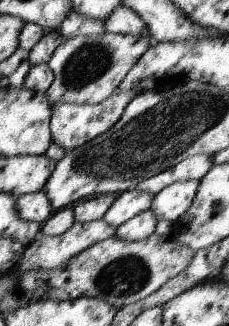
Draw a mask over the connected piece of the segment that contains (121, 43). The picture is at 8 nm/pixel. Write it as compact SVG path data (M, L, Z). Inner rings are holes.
M103 31L101 35L79 35L79 37L63 40L46 63L53 74L49 87L44 91L48 104L50 106L61 103L96 104L107 99L116 92L123 77L152 44L149 35L125 35L123 33L109 33L109 31Z

